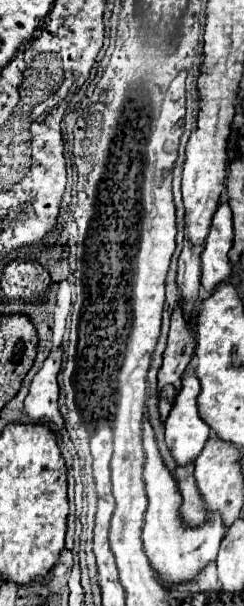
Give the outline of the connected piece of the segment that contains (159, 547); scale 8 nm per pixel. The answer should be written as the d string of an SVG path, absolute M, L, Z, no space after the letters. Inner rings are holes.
M147 418L143 422L143 448L145 448L145 456L147 456L143 478L145 478L145 486L147 486L149 506L145 512L145 526L143 526L141 538L143 538L145 554L151 562L153 572L157 574L159 582L171 590L177 584L193 582L209 564L213 564L217 560L219 544L223 540L225 530L221 528L221 520L217 520L217 516L207 516L207 522L201 528L185 528L185 524L181 524L181 518L177 516L177 508L181 506L181 494L177 492L173 474L165 468L165 464L159 456L153 428L147 422Z

